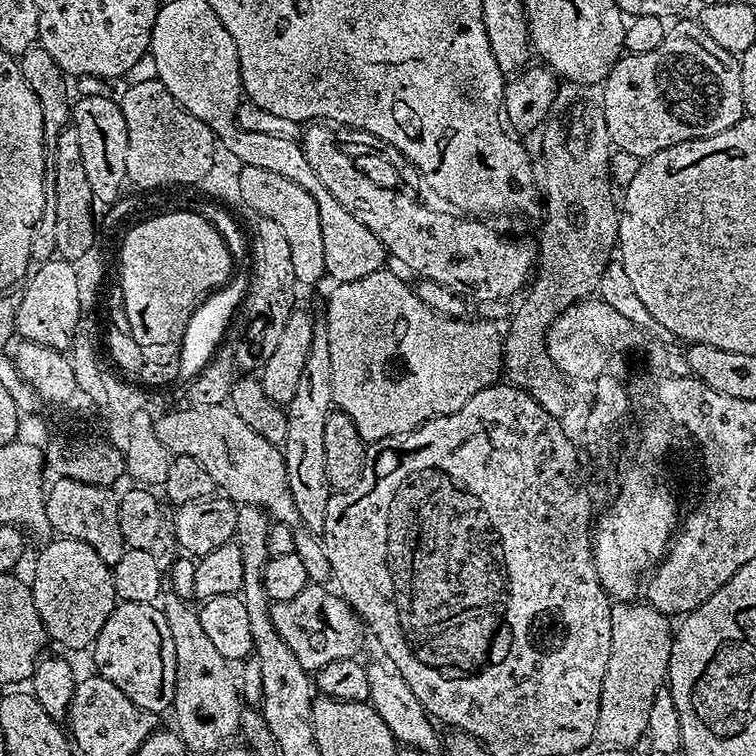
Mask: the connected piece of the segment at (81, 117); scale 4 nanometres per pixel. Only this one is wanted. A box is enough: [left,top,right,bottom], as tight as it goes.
[71,96,129,206]

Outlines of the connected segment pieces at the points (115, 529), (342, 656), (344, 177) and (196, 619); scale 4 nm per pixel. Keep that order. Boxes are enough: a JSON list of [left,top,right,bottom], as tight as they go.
[[44,478,126,566],[270,582,366,674],[303,122,537,300],[160,588,244,755]]

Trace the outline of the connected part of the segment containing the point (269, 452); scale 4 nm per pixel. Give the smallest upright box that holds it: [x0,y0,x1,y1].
[155,404,300,525]

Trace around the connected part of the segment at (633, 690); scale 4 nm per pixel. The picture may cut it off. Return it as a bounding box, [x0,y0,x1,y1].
[596,602,673,749]

